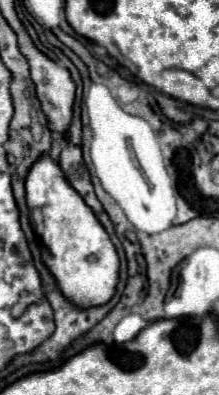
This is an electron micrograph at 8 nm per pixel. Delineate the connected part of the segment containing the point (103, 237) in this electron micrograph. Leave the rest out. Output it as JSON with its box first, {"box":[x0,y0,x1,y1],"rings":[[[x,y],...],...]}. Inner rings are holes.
{"box":[26,154,118,304],"rings":[[[42,154],[30,166],[26,176],[26,202],[30,214],[42,208],[42,260],[56,276],[60,288],[64,288],[64,296],[72,296],[80,304],[106,304],[118,284],[116,248],[92,208],[68,184],[58,158],[52,154]]]}

